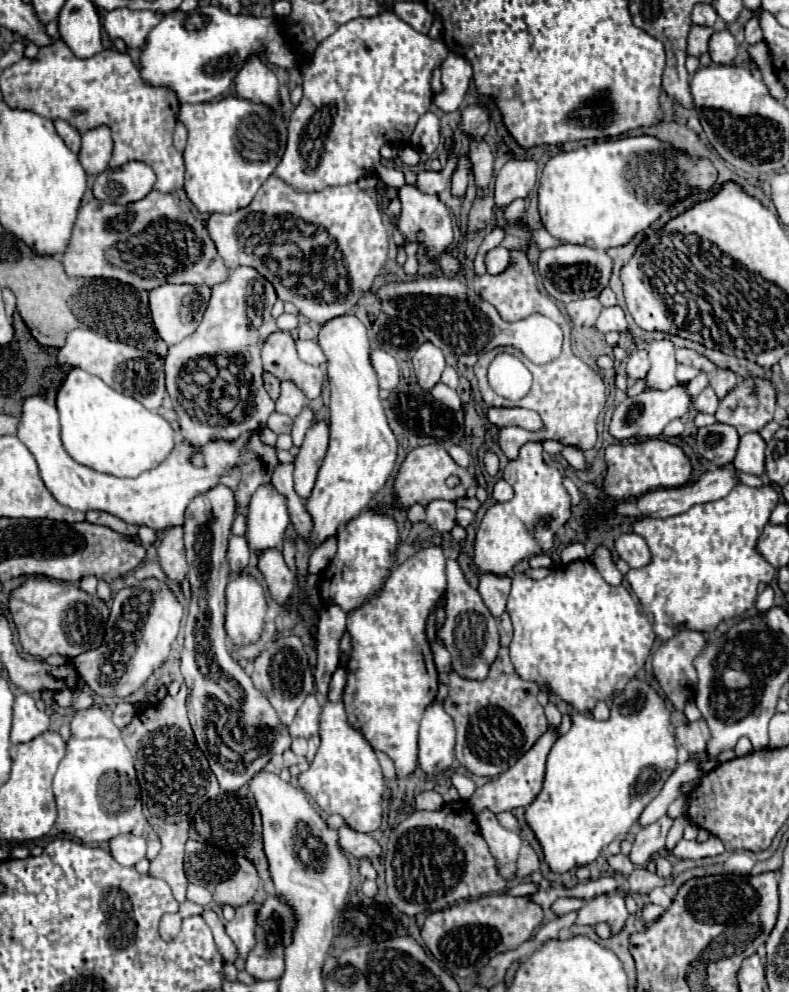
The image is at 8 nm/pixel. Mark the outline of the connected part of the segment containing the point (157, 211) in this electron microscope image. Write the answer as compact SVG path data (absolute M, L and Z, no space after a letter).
M155 189L133 205L113 205L97 199L83 205L61 261L71 277L117 279L145 291L165 283L213 287L229 277L229 269L219 257L205 225L195 215L191 219L185 215L175 193L159 193Z

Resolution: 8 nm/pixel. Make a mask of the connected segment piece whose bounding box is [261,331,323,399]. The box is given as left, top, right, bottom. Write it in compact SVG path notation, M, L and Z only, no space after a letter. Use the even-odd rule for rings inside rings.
M279 331L269 335L261 347L261 359L263 369L273 373L279 381L293 381L295 385L299 385L299 389L303 389L307 399L319 397L323 385L323 371L299 359L293 337L289 333Z

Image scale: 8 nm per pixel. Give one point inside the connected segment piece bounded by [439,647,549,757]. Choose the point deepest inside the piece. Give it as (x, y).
(502, 713)

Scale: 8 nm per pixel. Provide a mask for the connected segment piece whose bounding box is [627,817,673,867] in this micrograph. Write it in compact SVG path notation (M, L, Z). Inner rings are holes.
M661 817L661 821L647 825L645 829L639 829L633 849L627 855L629 861L637 867L645 867L653 855L657 855L665 849L665 837L667 837L667 831L671 825L673 825L673 819Z

